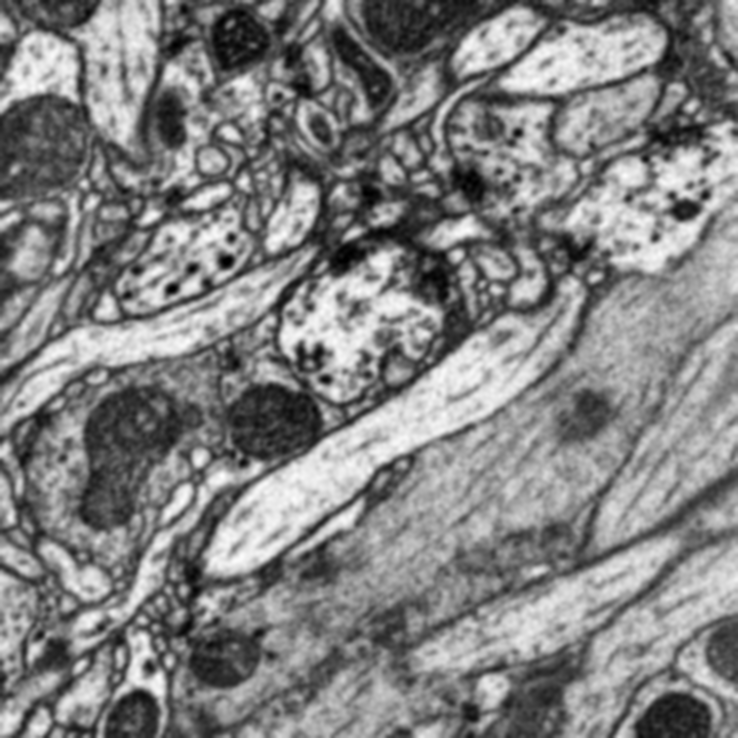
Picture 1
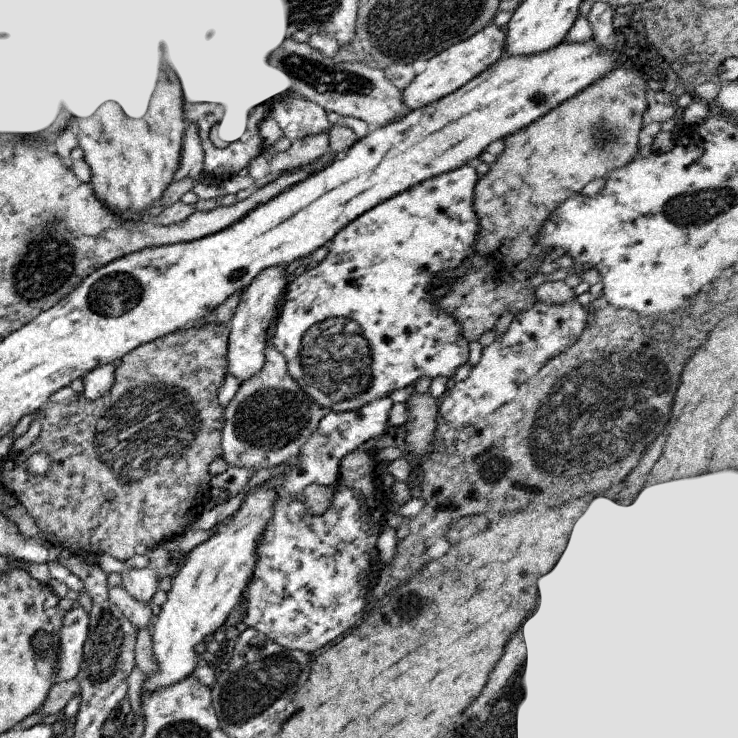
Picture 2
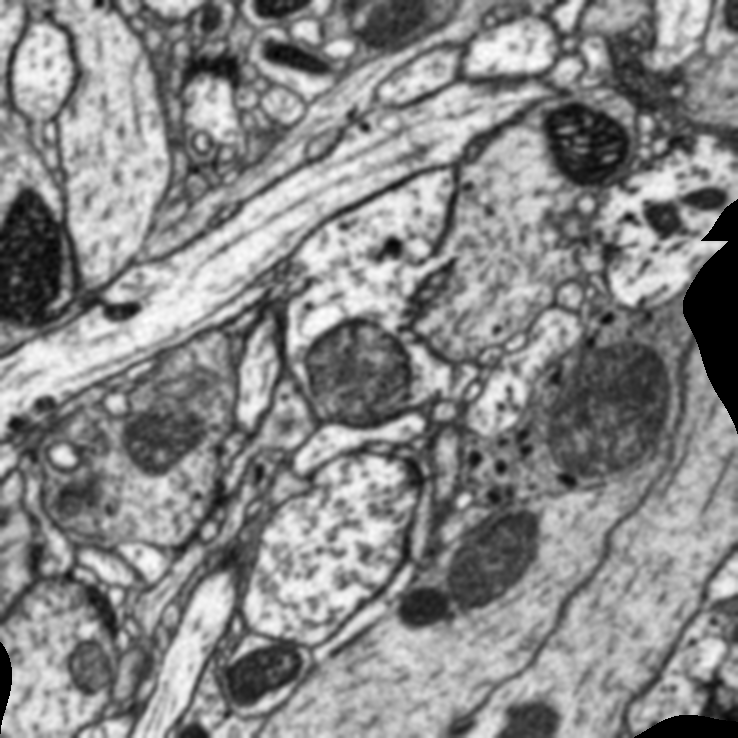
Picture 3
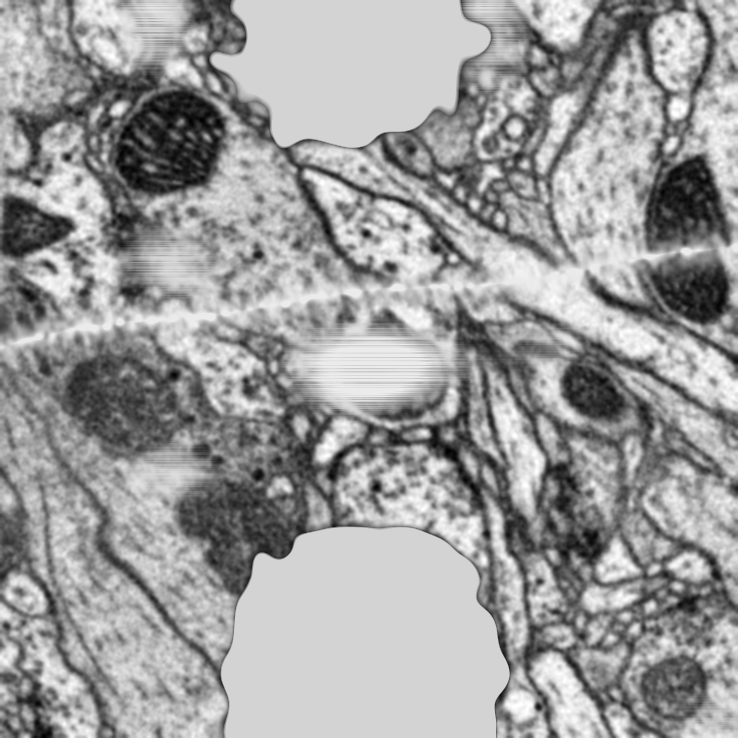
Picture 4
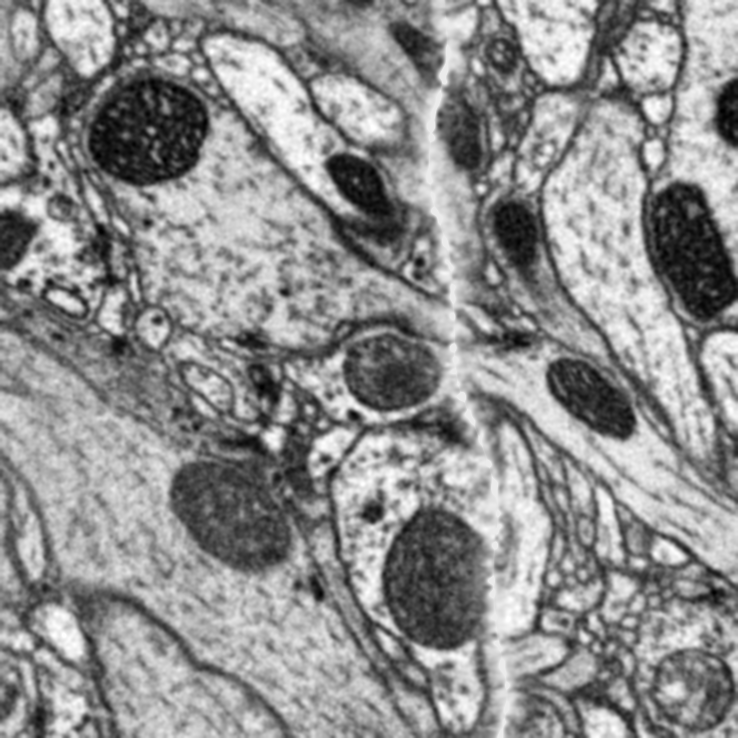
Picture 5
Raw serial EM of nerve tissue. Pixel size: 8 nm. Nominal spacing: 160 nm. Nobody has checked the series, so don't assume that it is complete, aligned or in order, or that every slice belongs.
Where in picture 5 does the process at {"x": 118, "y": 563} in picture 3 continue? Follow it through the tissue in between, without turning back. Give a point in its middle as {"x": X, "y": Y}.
{"x": 584, "y": 598}

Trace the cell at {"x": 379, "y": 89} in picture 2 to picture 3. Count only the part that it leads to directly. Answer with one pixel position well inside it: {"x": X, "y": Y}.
{"x": 293, "y": 64}

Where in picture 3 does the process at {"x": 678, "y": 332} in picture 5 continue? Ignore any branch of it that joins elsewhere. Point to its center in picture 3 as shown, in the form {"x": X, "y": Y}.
{"x": 111, "y": 132}

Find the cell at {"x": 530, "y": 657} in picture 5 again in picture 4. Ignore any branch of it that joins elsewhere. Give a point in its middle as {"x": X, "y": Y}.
{"x": 562, "y": 636}

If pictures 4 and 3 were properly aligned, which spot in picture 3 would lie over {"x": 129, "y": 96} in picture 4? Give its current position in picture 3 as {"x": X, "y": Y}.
{"x": 631, "y": 108}

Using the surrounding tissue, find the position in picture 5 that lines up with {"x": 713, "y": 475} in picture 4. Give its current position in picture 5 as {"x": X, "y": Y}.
{"x": 686, "y": 467}

